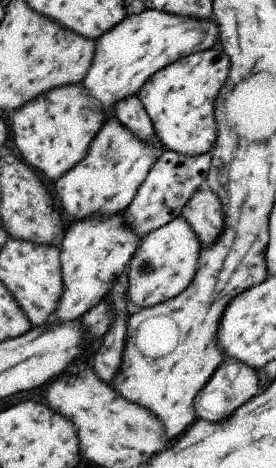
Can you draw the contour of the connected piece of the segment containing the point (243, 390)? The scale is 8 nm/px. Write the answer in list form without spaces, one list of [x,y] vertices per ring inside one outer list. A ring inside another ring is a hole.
[[[223,360],[207,386],[197,394],[197,416],[203,420],[221,420],[233,410],[257,396],[255,368],[239,360]],[[205,406],[205,408],[201,408]]]

